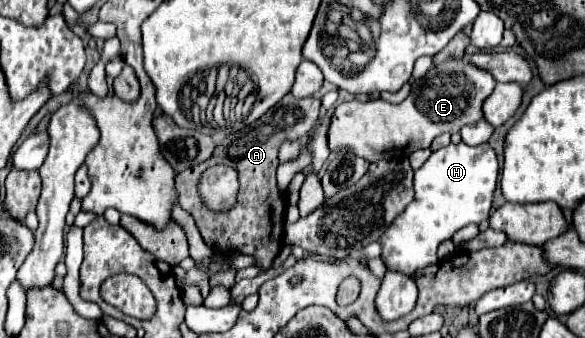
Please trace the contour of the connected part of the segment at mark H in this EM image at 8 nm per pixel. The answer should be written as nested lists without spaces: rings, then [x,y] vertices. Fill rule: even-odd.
[[[459,142],[433,152],[429,160],[415,170],[415,200],[379,238],[381,260],[385,266],[401,274],[413,274],[421,268],[437,264],[437,246],[445,238],[451,238],[467,224],[481,224],[489,218],[497,172],[497,154],[489,144],[467,146],[465,142]],[[481,178],[485,184],[479,186]]]

